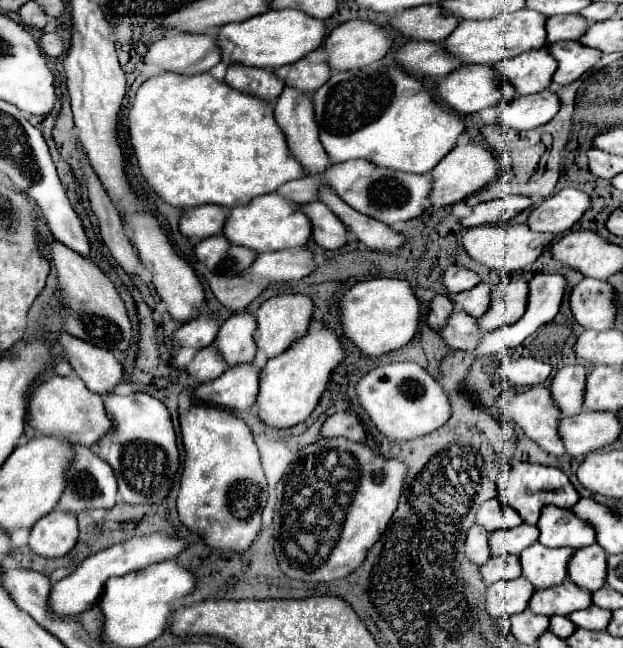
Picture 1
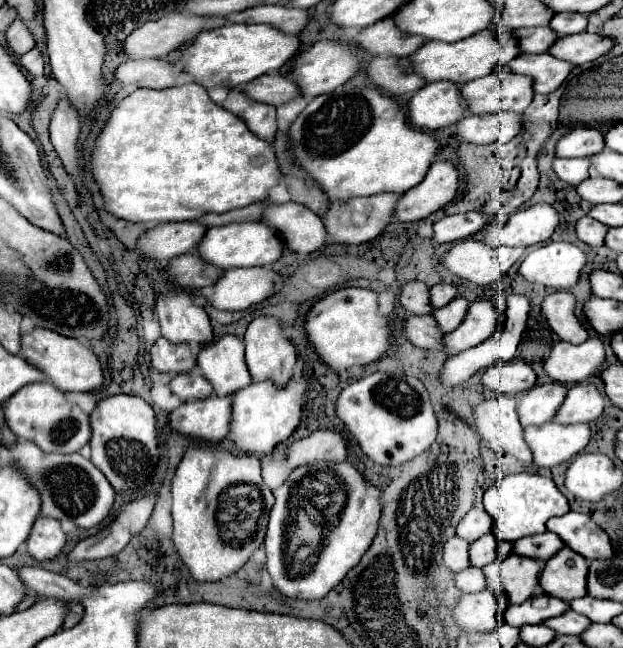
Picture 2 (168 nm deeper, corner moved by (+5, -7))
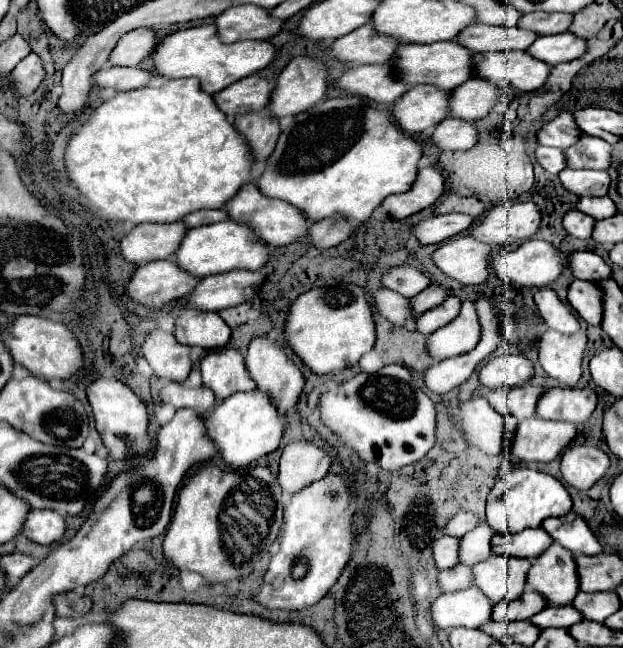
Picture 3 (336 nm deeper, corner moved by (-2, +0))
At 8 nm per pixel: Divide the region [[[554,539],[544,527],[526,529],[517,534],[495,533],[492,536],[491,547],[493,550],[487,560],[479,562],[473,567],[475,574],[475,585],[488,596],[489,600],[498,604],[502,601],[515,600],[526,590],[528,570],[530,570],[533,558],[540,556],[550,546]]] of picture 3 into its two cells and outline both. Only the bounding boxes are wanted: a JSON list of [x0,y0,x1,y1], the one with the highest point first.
[[491,526,554,559],[473,553,533,604]]

